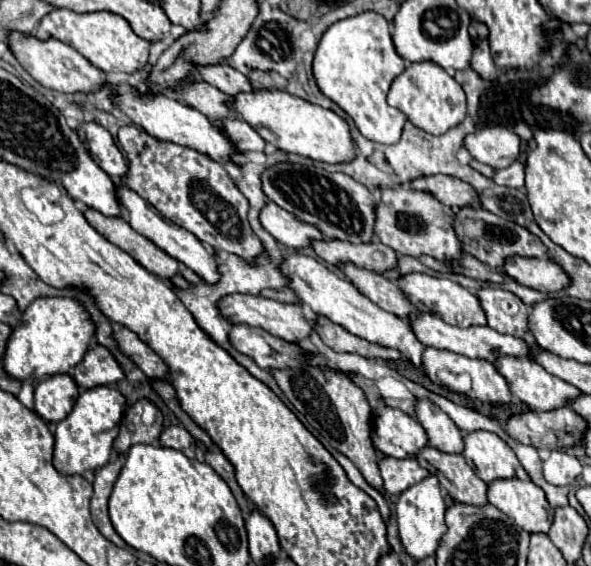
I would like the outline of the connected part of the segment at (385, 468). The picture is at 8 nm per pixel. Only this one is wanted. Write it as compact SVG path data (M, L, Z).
M384 458L378 466L384 480L384 488L392 496L400 496L408 486L414 486L414 482L420 482L428 476L428 470L422 468L416 460Z

